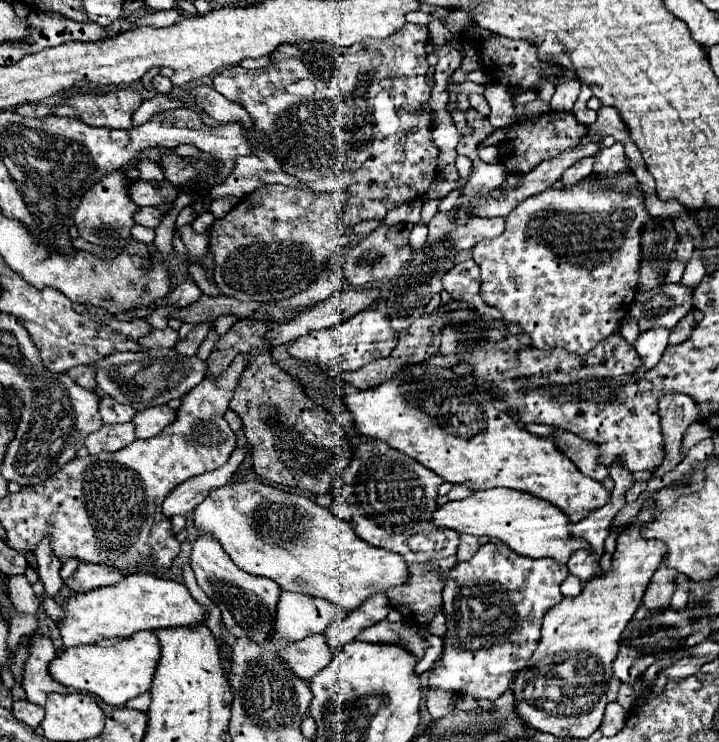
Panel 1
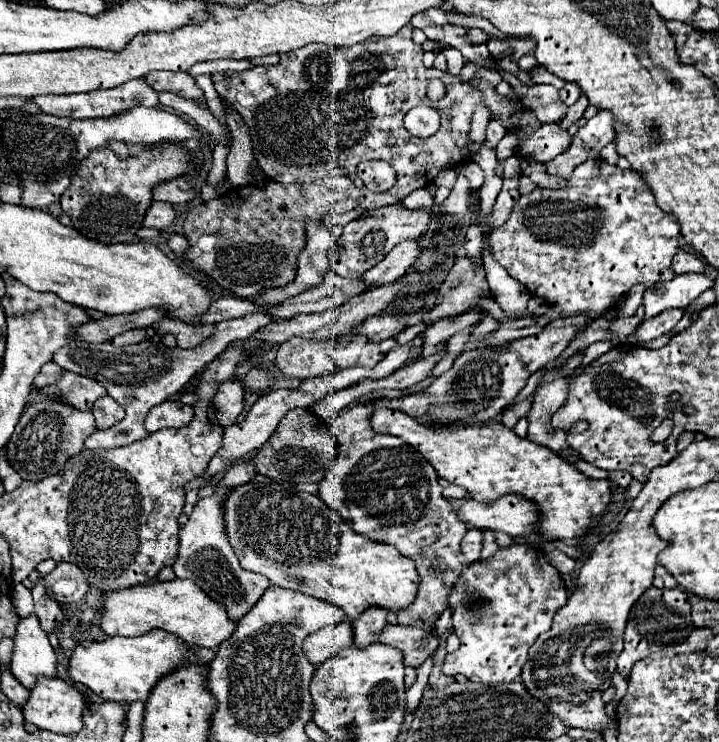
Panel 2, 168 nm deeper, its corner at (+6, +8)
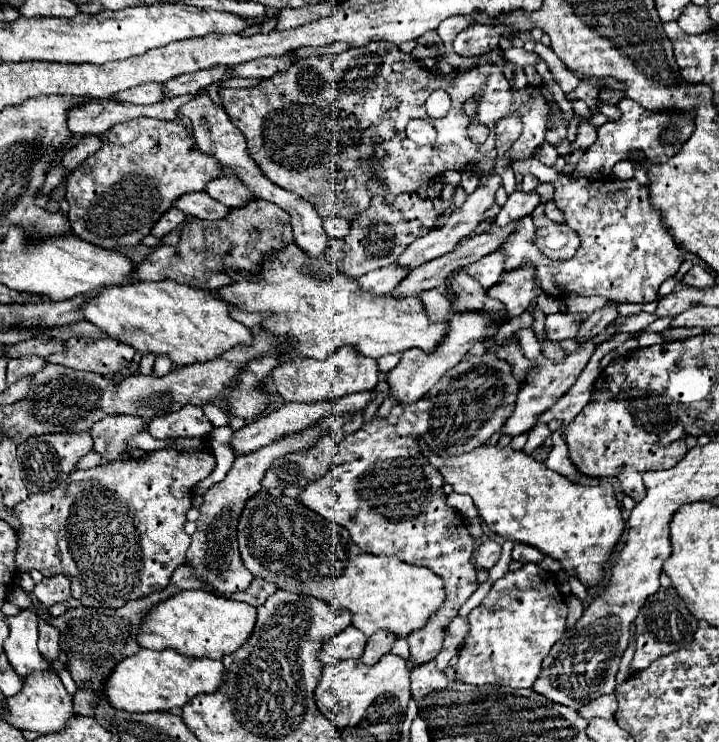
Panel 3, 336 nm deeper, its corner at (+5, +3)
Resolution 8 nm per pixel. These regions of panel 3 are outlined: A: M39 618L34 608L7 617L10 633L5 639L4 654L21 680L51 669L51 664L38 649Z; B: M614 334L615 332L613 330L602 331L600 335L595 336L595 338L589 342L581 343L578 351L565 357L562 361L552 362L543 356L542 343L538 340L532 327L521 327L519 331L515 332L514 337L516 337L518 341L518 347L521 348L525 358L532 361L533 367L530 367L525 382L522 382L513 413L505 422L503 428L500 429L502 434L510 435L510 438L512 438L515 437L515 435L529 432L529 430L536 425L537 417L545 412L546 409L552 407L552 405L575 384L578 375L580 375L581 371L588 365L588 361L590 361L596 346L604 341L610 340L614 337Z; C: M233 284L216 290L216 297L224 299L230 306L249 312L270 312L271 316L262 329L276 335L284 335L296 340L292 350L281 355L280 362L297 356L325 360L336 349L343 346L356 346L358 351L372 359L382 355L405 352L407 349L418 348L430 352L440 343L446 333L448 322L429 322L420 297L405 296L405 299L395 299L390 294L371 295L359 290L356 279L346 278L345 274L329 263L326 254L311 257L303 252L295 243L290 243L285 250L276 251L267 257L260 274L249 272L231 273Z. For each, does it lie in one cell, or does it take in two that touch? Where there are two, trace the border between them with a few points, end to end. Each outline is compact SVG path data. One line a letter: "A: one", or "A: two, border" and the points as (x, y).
A: one
B: one
C: one

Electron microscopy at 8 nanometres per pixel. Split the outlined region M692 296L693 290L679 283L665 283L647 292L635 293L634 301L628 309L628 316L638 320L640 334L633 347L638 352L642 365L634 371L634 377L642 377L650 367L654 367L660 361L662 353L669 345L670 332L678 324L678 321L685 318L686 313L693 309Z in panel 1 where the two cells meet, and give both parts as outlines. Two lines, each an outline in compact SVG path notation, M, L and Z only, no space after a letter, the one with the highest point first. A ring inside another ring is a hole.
M665 283L647 292L635 293L628 316L638 320L640 333L654 328L672 331L693 309L693 290L682 284Z
M660 327L639 334L633 347L638 352L642 365L634 371L634 377L642 377L650 367L654 367L660 361L662 353L669 345L670 332L667 328Z

